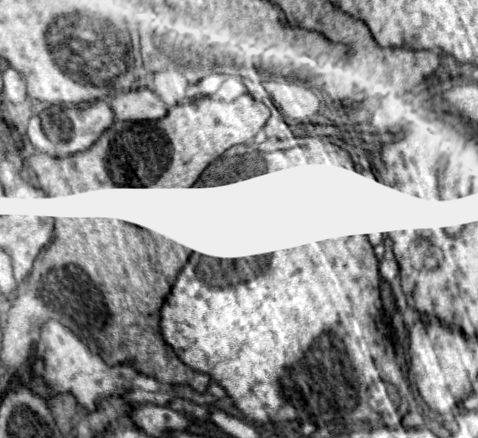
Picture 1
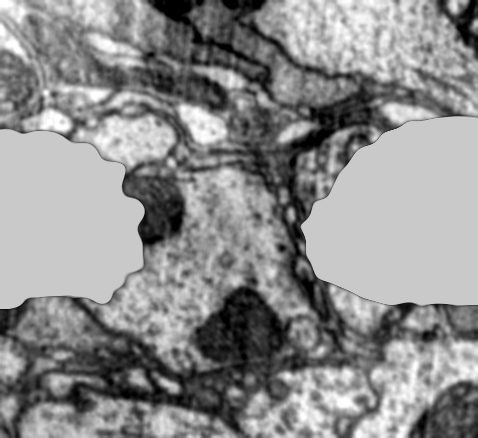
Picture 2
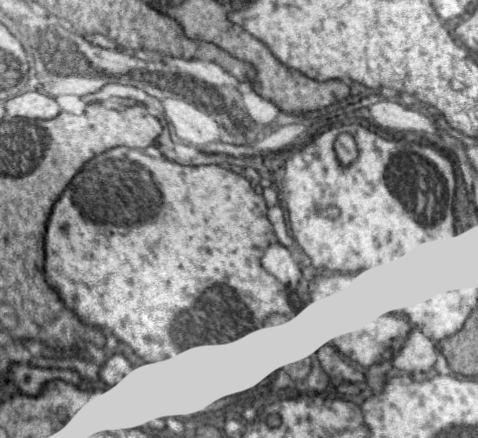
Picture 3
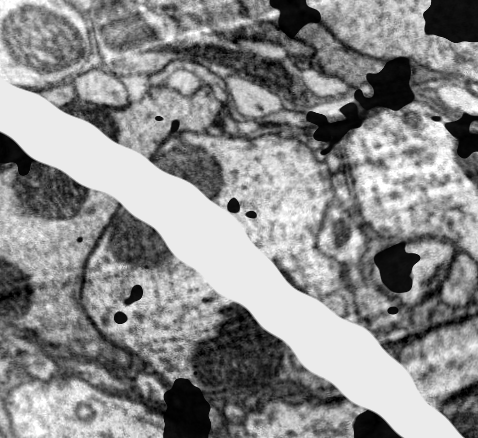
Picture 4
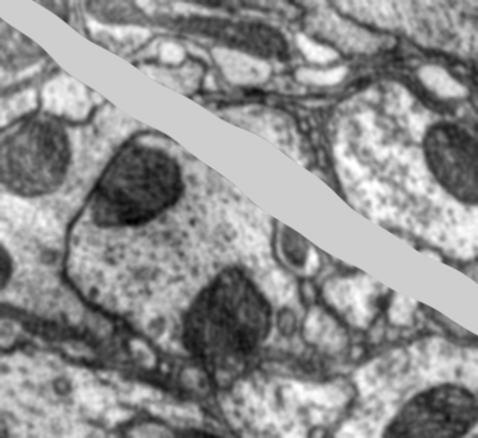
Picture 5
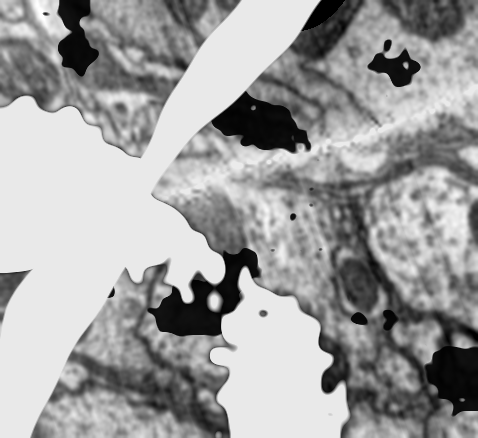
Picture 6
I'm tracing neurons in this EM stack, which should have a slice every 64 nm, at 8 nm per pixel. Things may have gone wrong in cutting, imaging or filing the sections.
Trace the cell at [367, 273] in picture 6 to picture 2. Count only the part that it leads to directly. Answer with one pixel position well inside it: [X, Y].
[302, 269]

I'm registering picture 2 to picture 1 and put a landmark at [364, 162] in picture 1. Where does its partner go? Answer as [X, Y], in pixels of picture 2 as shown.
[278, 177]

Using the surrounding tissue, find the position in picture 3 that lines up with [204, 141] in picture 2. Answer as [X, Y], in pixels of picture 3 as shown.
[192, 137]

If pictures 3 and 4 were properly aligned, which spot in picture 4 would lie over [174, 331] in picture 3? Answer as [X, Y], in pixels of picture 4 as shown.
[200, 359]

